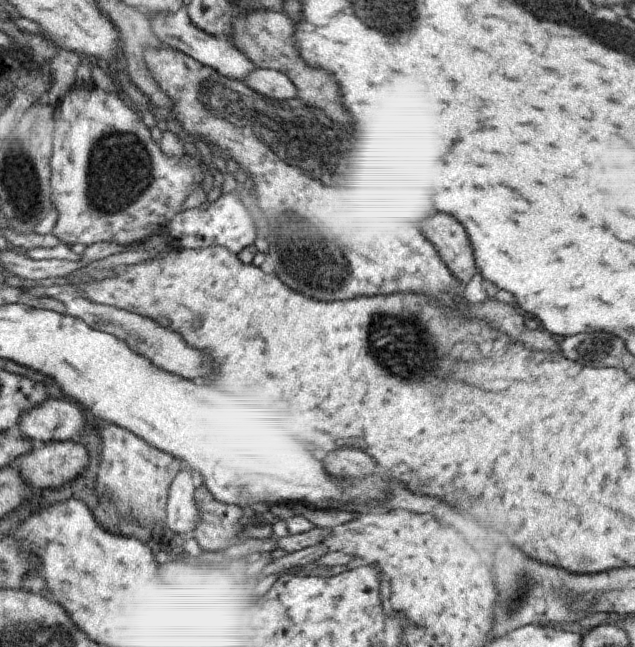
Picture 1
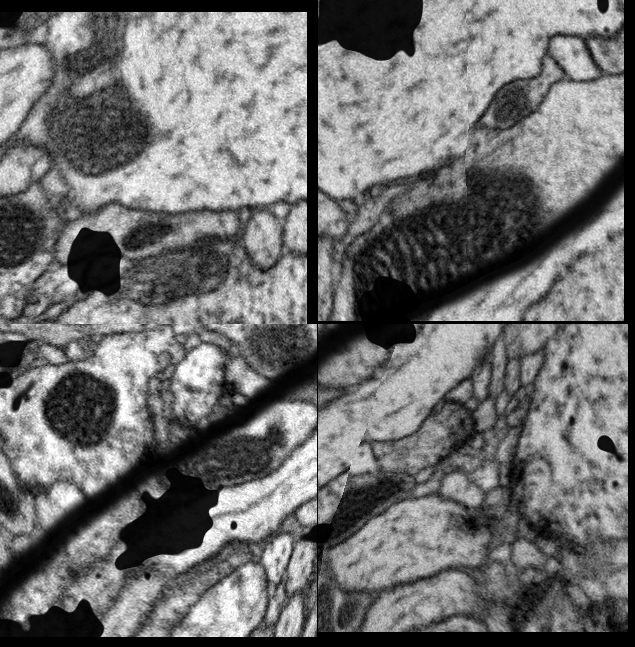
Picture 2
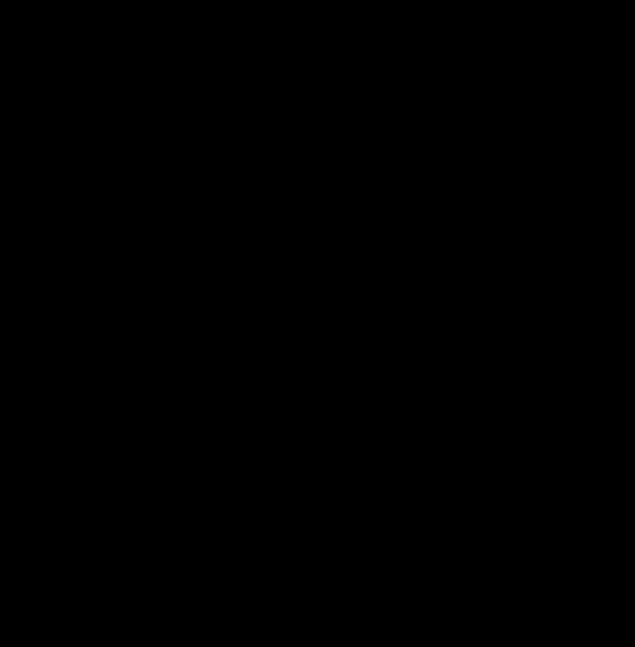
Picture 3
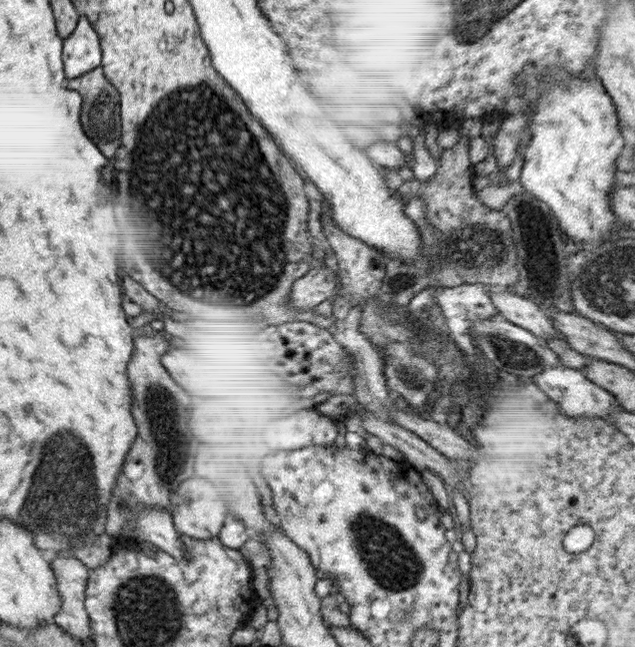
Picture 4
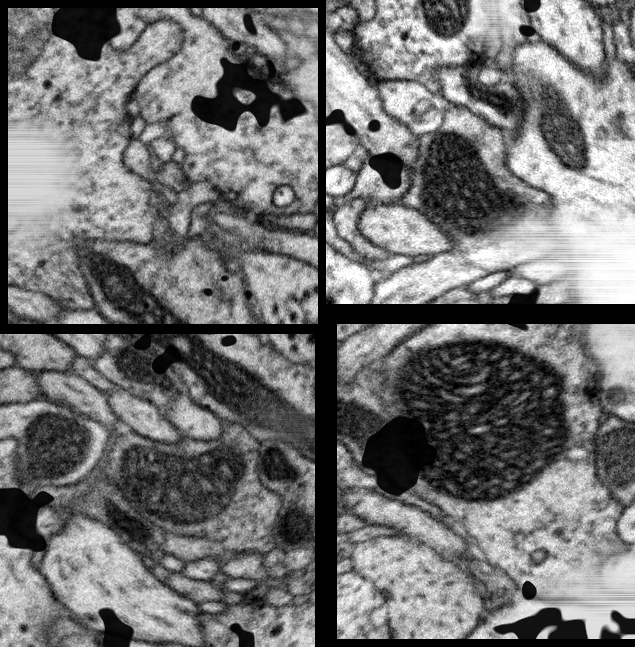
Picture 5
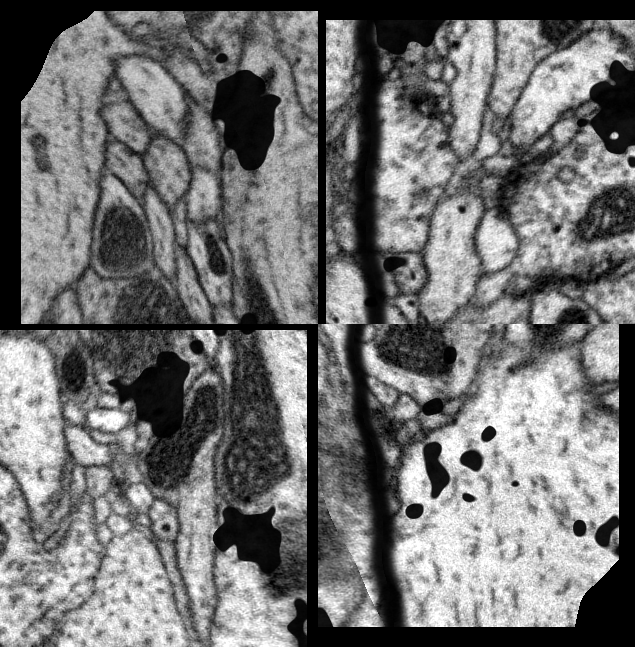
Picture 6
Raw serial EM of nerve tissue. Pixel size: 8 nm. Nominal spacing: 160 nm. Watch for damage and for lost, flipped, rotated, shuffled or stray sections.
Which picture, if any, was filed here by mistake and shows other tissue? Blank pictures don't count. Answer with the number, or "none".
none

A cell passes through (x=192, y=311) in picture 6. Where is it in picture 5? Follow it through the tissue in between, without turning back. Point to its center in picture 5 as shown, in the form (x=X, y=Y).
(x=143, y=417)

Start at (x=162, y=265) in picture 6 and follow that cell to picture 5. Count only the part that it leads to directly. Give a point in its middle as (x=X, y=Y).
(x=66, y=387)

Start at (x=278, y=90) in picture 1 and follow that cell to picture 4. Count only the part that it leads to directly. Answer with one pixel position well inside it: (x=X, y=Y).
(x=197, y=507)

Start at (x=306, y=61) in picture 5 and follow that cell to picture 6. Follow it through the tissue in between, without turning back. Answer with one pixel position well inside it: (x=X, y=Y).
(x=453, y=278)

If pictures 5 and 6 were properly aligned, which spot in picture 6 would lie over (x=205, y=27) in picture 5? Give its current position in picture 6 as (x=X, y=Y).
(x=443, y=32)

